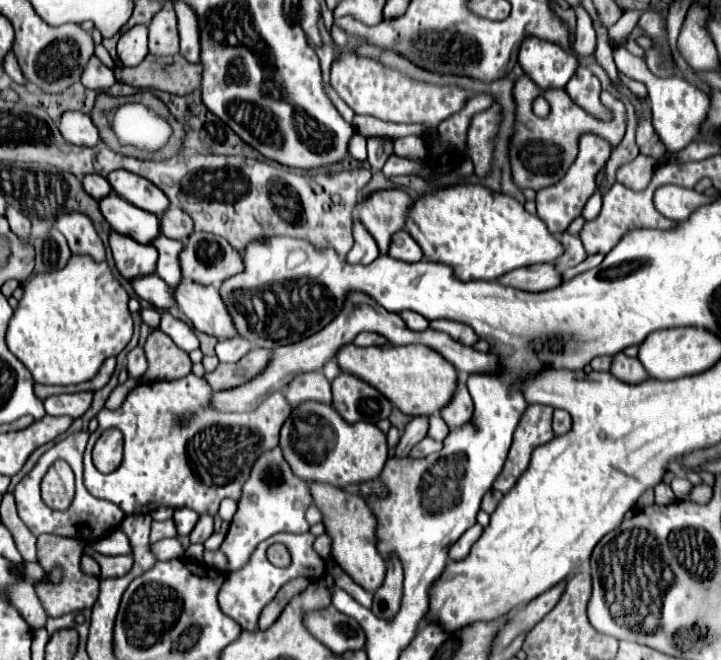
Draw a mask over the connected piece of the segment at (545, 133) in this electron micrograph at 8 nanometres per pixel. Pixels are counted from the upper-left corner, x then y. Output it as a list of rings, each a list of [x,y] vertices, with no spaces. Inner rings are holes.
[[[527,76],[515,82],[513,94],[517,102],[517,124],[515,124],[515,136],[511,142],[511,168],[513,168],[513,180],[519,188],[541,190],[559,182],[561,174],[565,174],[569,166],[575,162],[579,152],[579,138],[583,134],[601,136],[603,140],[607,140],[611,150],[615,150],[625,136],[625,126],[627,126],[625,104],[613,94],[609,94],[607,90],[601,90],[601,102],[609,110],[613,110],[611,122],[601,122],[591,114],[585,114],[585,110],[581,110],[581,106],[577,106],[565,90],[559,90],[559,88],[543,90],[535,86],[535,82],[531,82],[531,78]],[[537,96],[543,96],[551,106],[551,112],[545,118],[539,118],[533,114],[533,100]]]

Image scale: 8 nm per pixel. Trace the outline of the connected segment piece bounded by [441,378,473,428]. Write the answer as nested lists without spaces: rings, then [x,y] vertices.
[[[465,378],[459,380],[455,398],[441,410],[441,418],[445,420],[445,424],[449,428],[459,428],[459,426],[467,424],[473,418],[473,400],[471,400],[471,396],[467,392]]]

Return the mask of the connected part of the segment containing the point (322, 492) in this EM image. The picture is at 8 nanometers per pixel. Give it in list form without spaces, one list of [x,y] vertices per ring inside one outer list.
[[[313,482],[311,486],[313,504],[323,512],[323,524],[331,536],[331,554],[335,562],[367,592],[379,590],[385,576],[385,560],[377,550],[377,518],[363,496],[351,494],[343,488],[331,484]]]

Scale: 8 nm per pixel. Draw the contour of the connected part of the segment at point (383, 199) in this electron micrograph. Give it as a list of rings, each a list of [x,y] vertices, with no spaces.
[[[381,190],[359,202],[359,220],[375,238],[383,256],[387,256],[391,236],[405,228],[409,204],[413,204],[413,198],[403,190]]]

